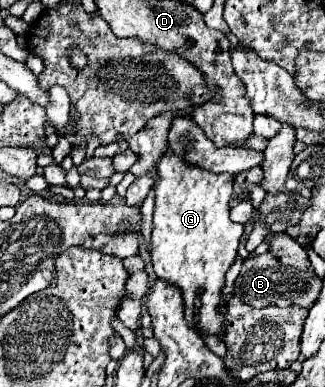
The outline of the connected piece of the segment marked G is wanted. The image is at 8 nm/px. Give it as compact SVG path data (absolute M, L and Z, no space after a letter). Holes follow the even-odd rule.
M166 153L156 167L160 179L156 183L156 207L154 207L154 229L152 229L152 265L158 275L158 279L180 287L182 299L184 299L184 317L188 327L192 327L196 333L214 335L218 339L224 339L226 329L226 299L222 295L224 289L224 275L232 267L238 251L240 235L244 233L244 225L234 223L230 219L230 197L232 197L232 185L234 177L230 173L212 173L204 171L194 165L186 165L184 161L176 159L174 153ZM200 297L200 311L196 313L194 301Z

